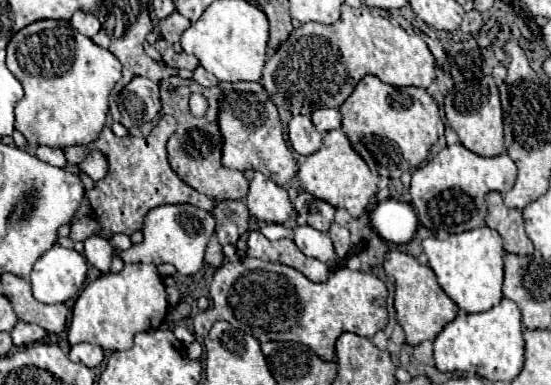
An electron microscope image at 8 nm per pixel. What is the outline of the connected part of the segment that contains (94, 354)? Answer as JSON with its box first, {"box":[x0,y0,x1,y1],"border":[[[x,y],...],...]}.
{"box":[69,344,105,368],"border":[[[75,344],[75,346],[71,346],[69,358],[75,364],[85,364],[89,368],[95,368],[103,362],[105,356],[103,356],[101,346],[97,346],[97,344]]]}

